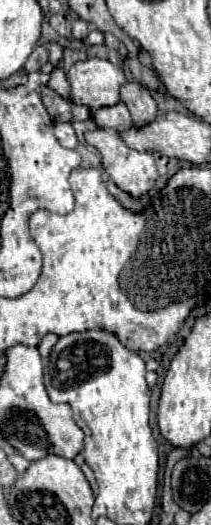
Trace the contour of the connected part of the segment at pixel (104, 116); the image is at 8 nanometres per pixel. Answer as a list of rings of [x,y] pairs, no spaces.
[[[119,102],[115,106],[99,108],[93,118],[95,118],[95,122],[97,122],[99,128],[113,128],[117,132],[121,132],[123,128],[131,128],[133,126],[129,108],[123,102]]]

